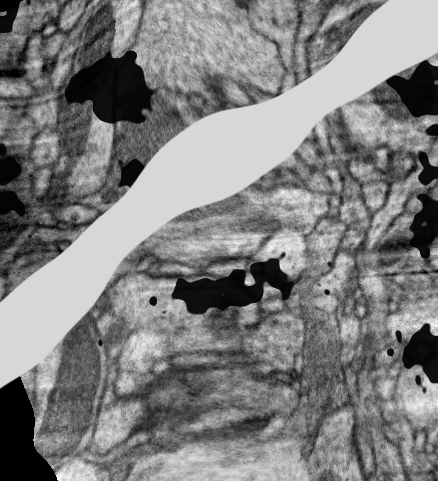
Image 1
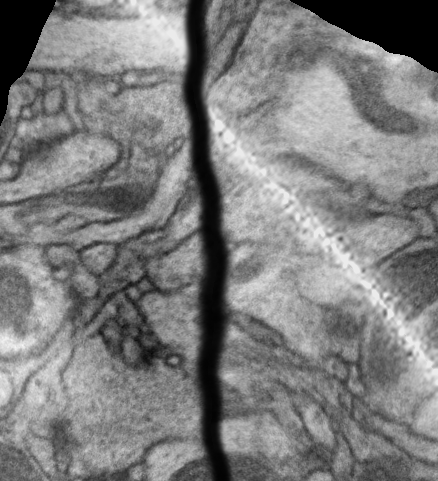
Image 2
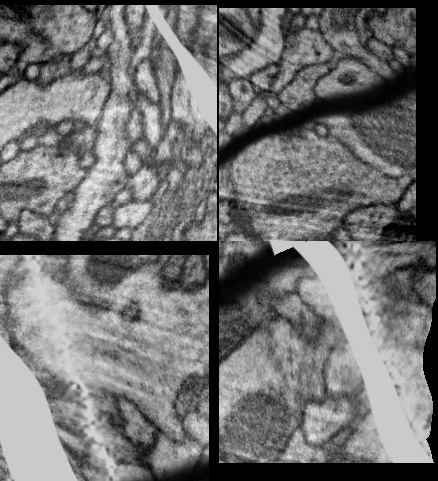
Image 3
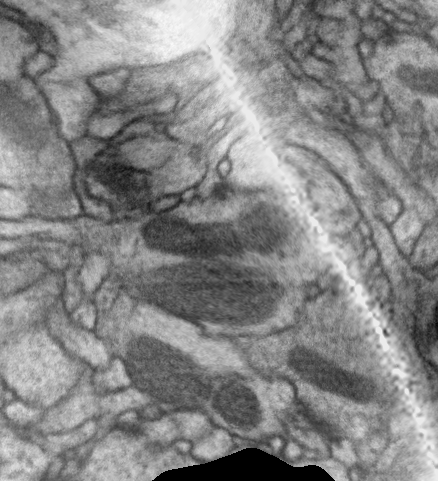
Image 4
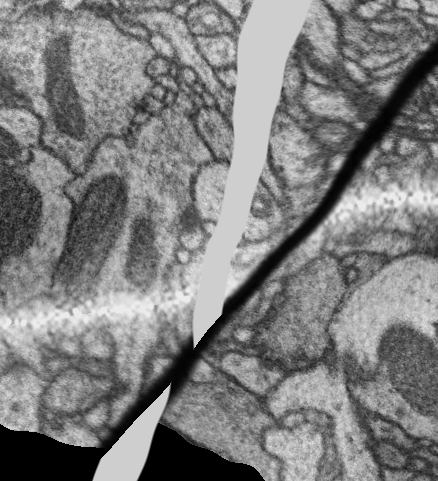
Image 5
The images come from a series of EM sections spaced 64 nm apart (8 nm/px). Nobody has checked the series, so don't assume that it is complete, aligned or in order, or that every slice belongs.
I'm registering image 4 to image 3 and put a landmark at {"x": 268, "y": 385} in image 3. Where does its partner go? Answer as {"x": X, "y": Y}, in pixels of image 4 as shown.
{"x": 139, "y": 330}

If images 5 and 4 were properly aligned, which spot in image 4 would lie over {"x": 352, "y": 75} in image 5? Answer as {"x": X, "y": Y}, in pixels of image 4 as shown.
{"x": 437, "y": 152}

